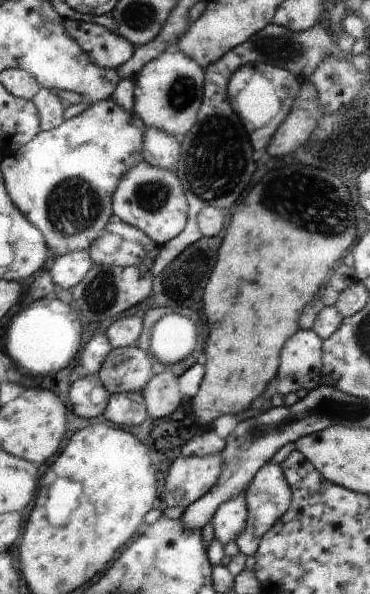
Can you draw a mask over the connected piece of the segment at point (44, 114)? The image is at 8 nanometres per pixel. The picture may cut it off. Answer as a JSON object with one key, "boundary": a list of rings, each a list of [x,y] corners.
{"boundary":[[[41,88],[35,94],[33,104],[39,108],[39,114],[43,118],[43,130],[55,128],[55,126],[63,124],[63,120],[77,118],[91,108],[89,102],[81,102],[77,106],[65,106],[65,102],[57,96],[57,92],[51,92],[47,88]]]}

